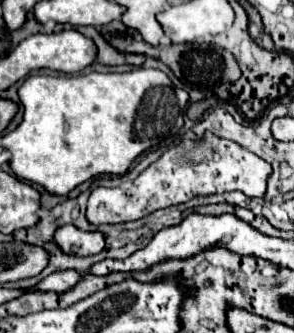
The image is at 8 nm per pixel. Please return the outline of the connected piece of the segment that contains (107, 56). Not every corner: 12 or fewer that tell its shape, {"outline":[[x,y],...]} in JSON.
{"outline":[[75,27],[97,45],[101,65],[143,65],[143,55],[113,49],[95,27]]}

